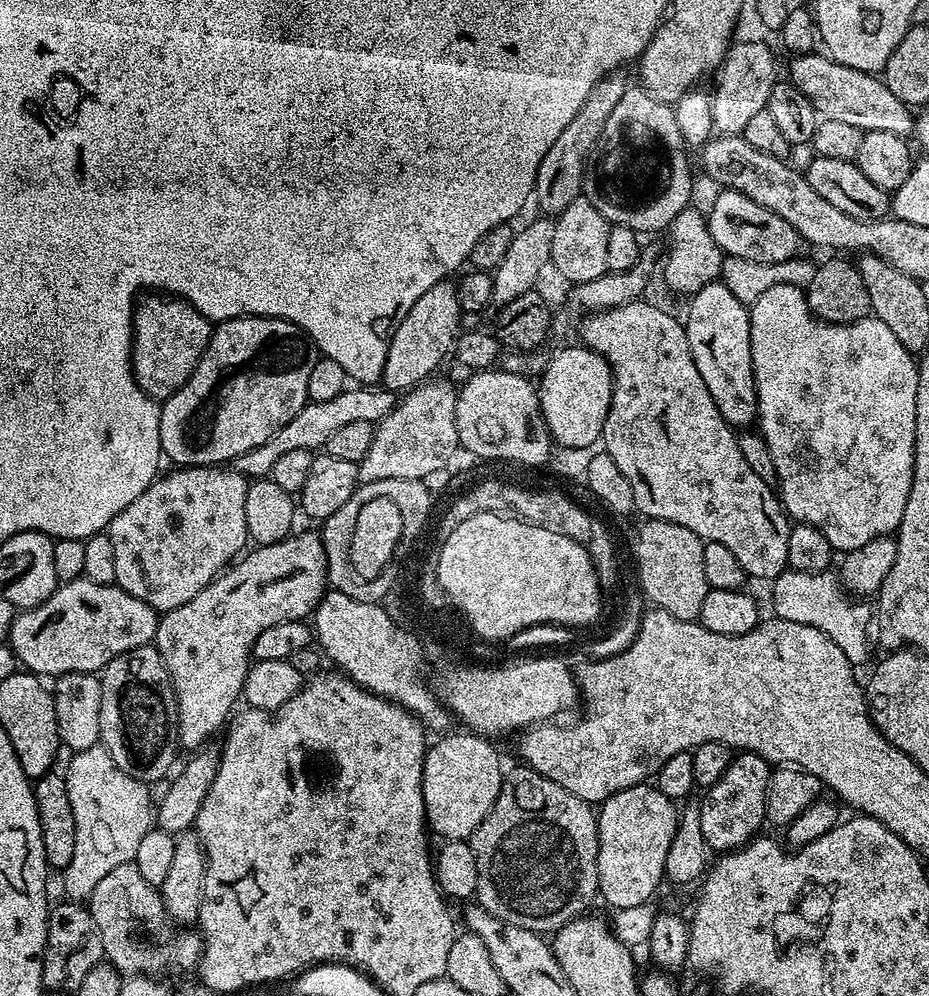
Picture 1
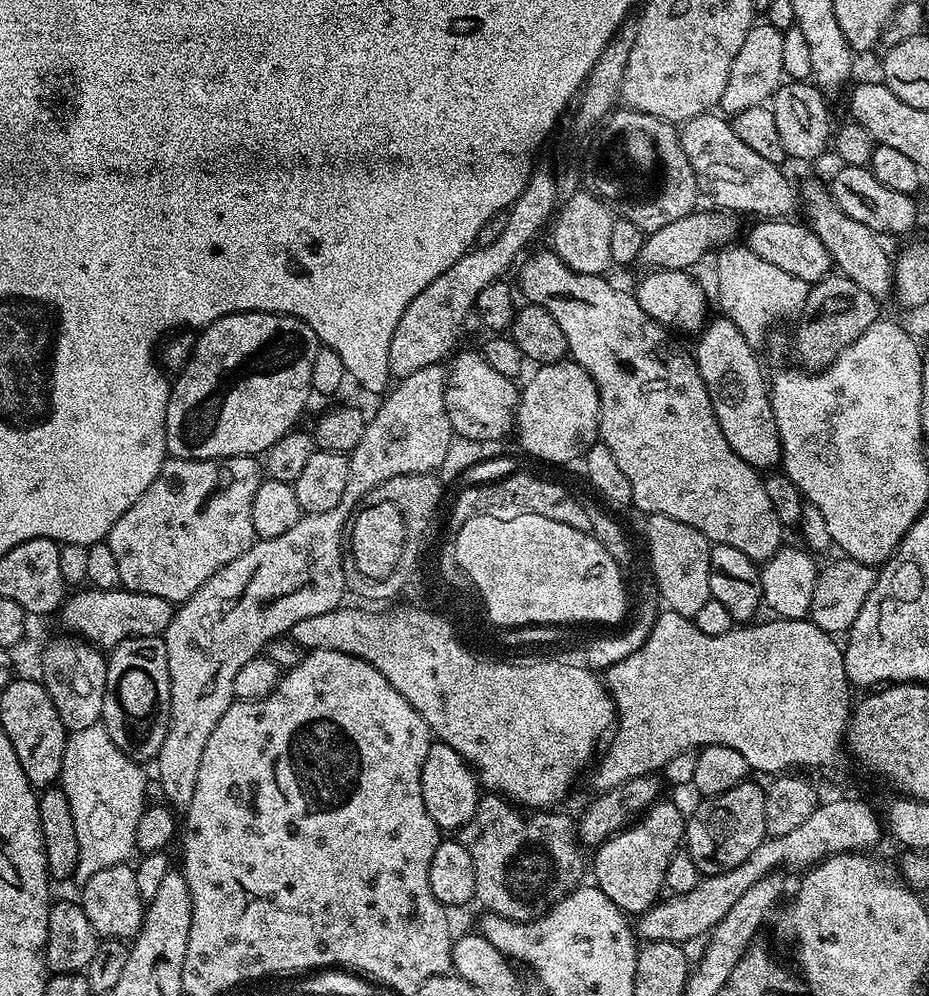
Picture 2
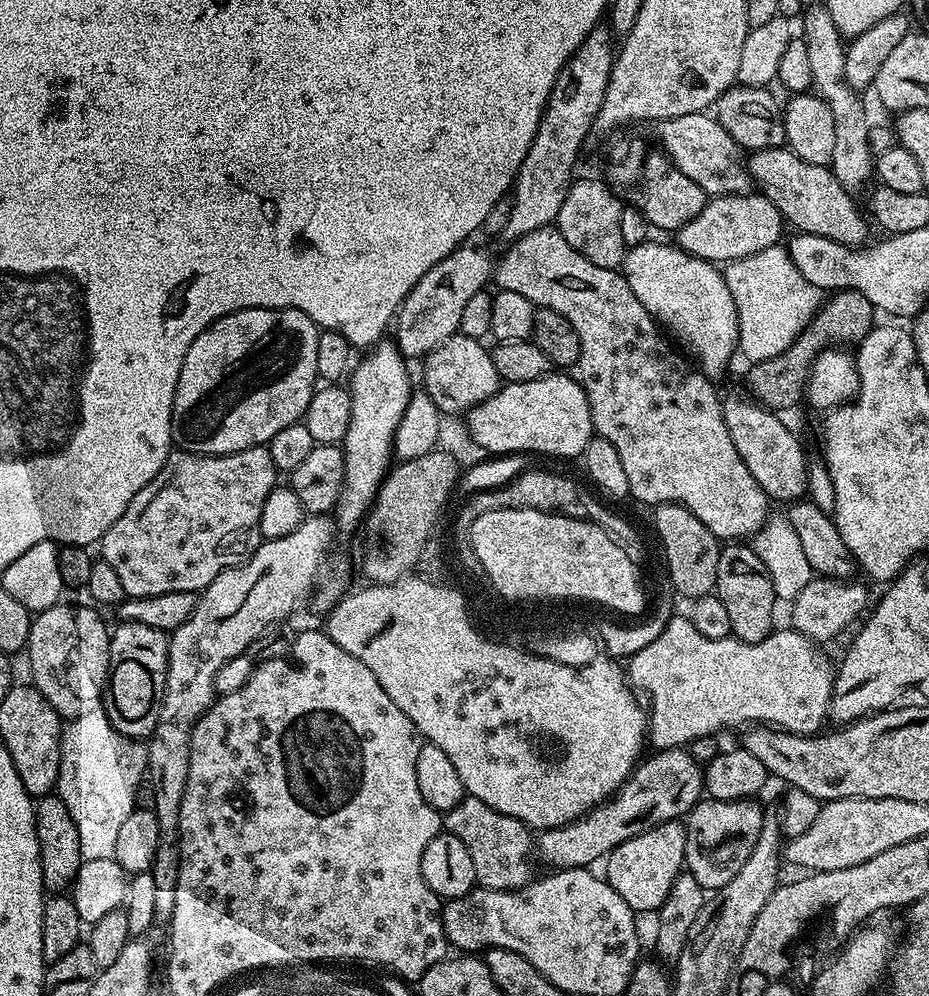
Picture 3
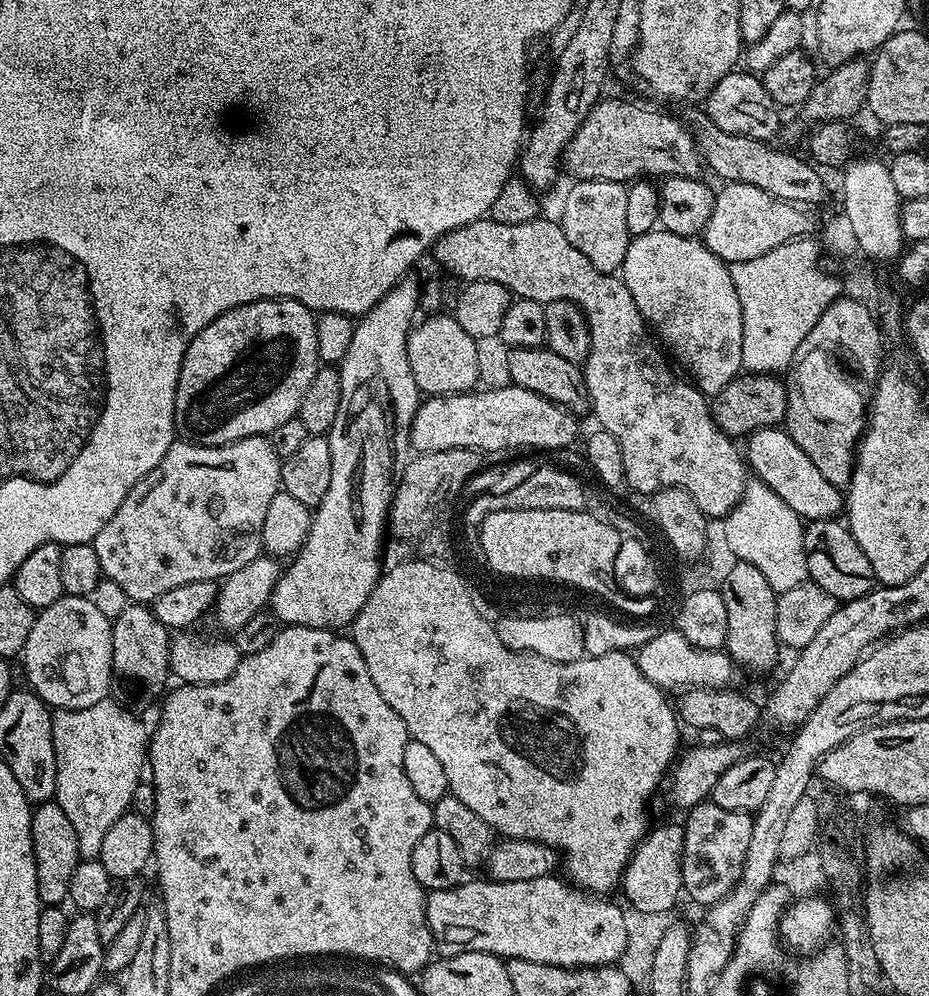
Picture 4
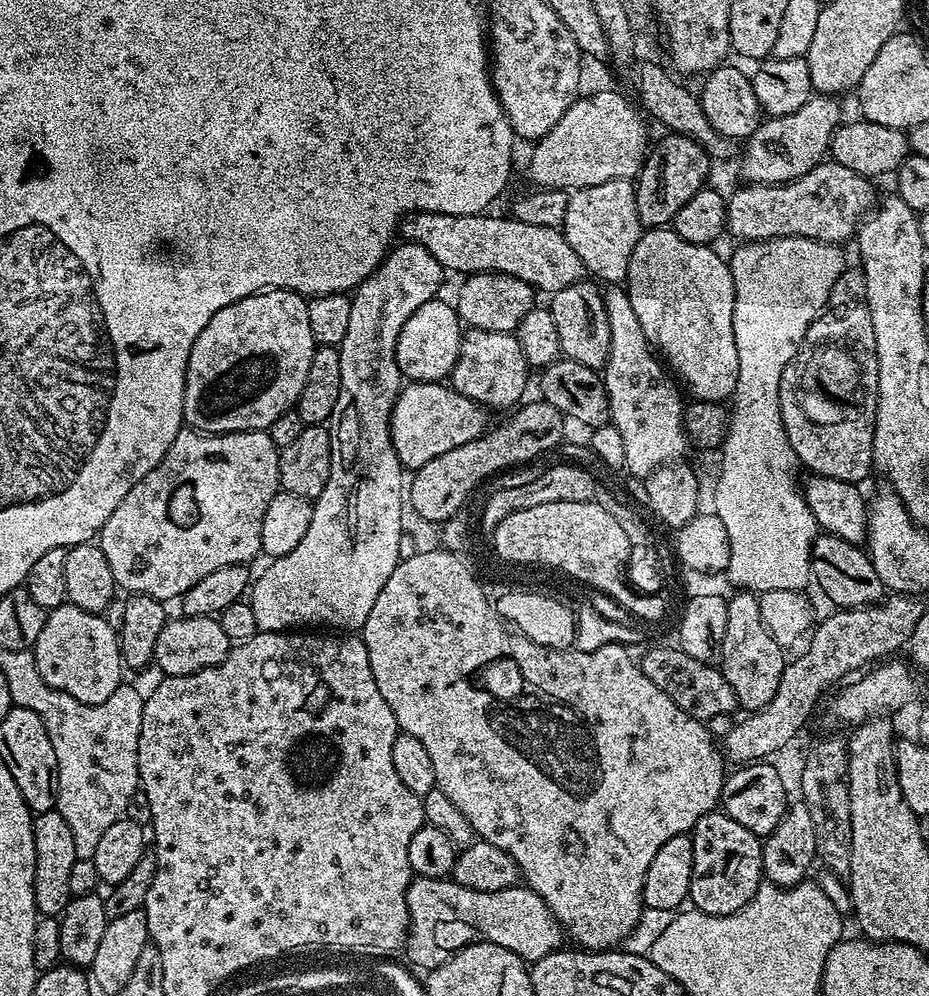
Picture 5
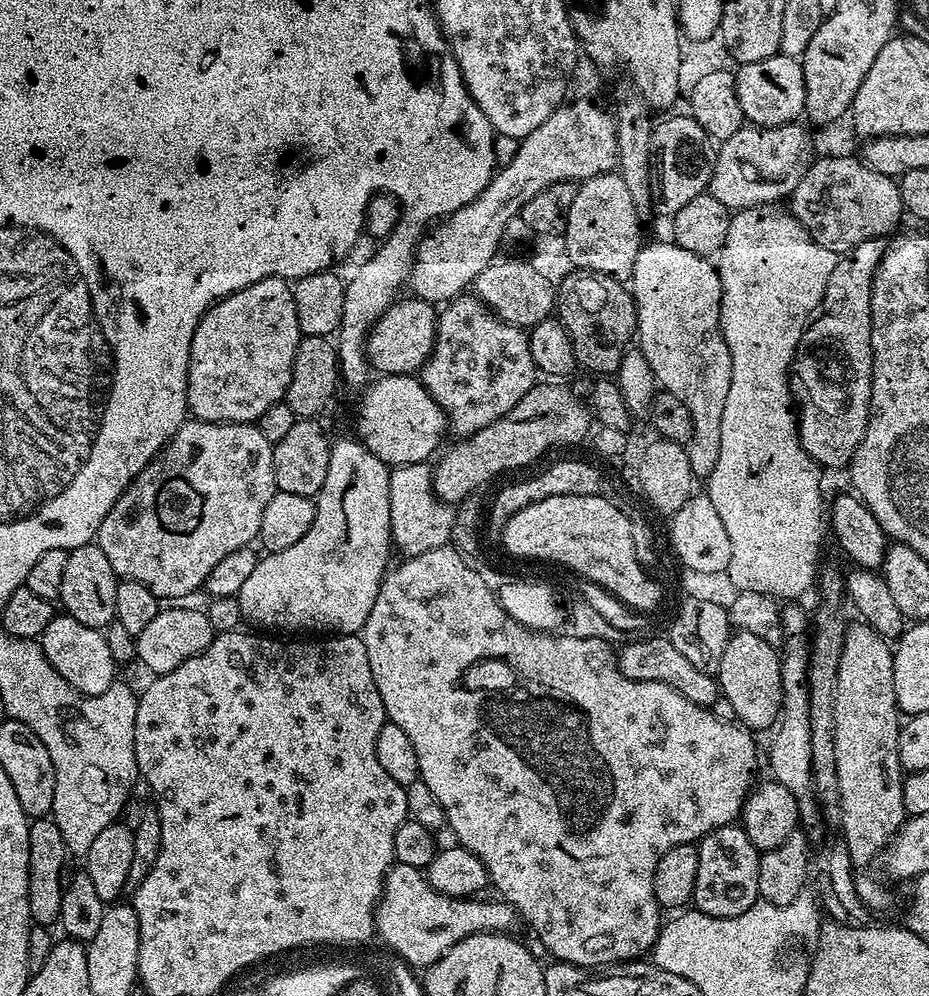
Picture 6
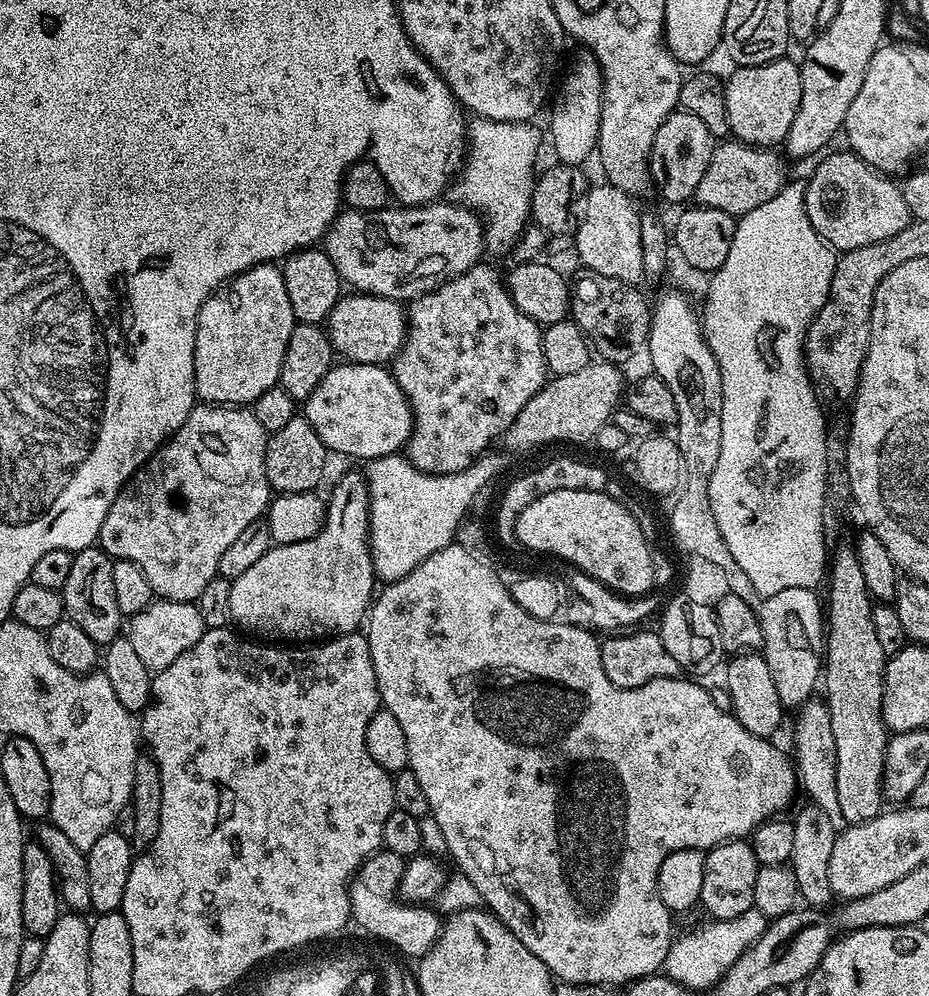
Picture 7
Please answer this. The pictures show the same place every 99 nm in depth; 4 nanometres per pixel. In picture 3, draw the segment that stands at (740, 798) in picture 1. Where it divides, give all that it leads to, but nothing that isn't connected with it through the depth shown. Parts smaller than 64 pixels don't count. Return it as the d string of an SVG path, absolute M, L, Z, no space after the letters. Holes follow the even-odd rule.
M702 798L692 807L691 812L686 817L684 833L686 834L686 850L684 851L684 868L694 878L698 878L698 886L705 890L715 890L726 886L738 870L742 870L746 858L750 858L750 850L754 850L754 842L758 842L758 833L764 825L765 805L760 805L761 801L756 798L747 800L714 800Z

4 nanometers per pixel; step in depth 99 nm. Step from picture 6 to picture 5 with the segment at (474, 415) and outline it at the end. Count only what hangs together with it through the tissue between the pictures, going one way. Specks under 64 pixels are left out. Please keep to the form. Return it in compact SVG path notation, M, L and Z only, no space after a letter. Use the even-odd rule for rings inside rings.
M468 328L460 342L460 353L456 365L452 368L450 386L458 394L470 398L485 409L508 407L511 409L525 399L528 372L530 373L530 365L526 362L522 346L513 333L494 333Z

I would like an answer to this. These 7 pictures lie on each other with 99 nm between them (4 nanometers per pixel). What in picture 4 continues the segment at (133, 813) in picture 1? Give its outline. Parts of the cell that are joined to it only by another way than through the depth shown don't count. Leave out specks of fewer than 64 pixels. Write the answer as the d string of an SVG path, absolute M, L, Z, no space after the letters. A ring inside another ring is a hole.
M106 698L82 710L59 709L52 717L52 737L56 755L54 803L66 810L66 818L74 825L81 857L95 860L106 830L129 811L140 771L146 768L149 729L144 729L134 713Z

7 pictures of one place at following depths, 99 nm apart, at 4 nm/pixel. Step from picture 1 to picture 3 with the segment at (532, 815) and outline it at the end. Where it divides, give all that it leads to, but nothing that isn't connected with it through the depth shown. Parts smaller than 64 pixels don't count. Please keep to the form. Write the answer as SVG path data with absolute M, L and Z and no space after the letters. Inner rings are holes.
M465 794L458 806L443 813L442 828L443 831L454 834L454 838L461 840L462 846L470 850L479 887L515 892L517 888L525 888L532 883L534 836L525 824L518 822L518 818L498 814L498 810L490 810L486 802L478 802L478 798Z

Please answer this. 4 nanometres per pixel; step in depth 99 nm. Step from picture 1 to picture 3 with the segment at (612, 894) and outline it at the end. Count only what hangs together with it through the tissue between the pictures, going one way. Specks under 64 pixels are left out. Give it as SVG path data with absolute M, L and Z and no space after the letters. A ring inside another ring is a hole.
M680 820L662 822L626 842L622 842L606 858L608 885L615 890L618 898L626 902L633 912L643 914L655 913L666 902L666 894L670 894L670 886L674 886L674 878L684 868L684 851L686 850L686 834L684 824Z

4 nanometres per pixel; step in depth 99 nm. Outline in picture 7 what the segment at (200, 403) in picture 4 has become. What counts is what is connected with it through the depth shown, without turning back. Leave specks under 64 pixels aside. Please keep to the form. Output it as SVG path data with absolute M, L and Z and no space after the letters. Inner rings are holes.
M275 263L256 264L233 280L225 280L220 287L212 291L210 298L206 298L196 319L194 374L197 397L205 404L255 404L258 398L262 398L262 394L266 394L266 390L279 385L282 358L297 323L294 310L290 306L290 294L286 294L284 273Z

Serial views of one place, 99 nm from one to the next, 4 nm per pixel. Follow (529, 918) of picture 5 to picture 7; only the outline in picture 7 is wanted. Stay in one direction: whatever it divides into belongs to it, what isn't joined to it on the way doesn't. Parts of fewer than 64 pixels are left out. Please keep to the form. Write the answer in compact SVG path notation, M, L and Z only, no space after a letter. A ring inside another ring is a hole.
M383 850L364 859L364 865L356 871L348 885L348 896L352 899L351 919L357 920L370 935L385 940L384 944L391 946L397 953L405 952L408 956L419 958L436 944L442 916L439 911L431 912L431 907L413 906L400 899L398 893L405 863L405 857Z

